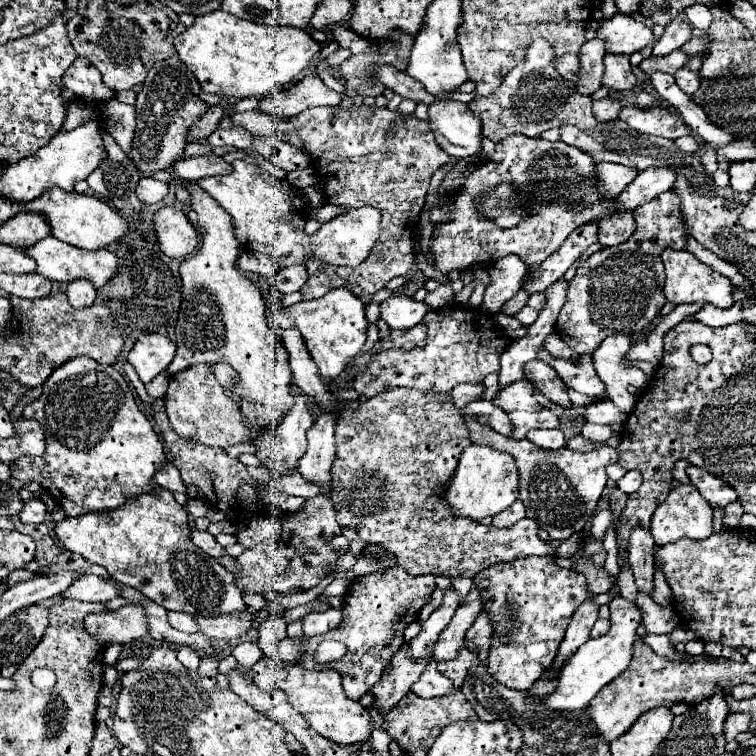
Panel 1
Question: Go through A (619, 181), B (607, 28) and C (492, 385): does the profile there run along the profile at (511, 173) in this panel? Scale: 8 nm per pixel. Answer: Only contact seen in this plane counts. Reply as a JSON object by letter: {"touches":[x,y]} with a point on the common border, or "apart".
{"A":{"touches":[596,180]},"B":"apart","C":"apart"}

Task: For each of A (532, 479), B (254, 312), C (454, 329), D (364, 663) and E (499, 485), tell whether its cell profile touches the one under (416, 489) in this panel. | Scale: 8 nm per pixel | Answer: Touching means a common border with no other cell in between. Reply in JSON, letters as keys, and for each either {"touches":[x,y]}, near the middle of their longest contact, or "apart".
{"A":{"touches":[468,429]},"B":{"touches":[287,362]},"C":{"touches":[410,388]},"D":{"touches":[413,576]},"E":{"touches":[448,485]}}

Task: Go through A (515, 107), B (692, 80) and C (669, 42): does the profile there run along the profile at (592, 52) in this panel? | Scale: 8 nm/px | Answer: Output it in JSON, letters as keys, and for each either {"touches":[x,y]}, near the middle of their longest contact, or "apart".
{"A":{"touches":[580,91]},"B":"apart","C":"apart"}

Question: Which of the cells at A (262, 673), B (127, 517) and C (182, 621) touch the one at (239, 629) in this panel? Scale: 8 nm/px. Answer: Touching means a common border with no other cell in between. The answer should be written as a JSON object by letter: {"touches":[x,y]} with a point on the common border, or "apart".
{"A":"apart","B":{"touches":[220,614]},"C":{"touches":[196,623]}}

